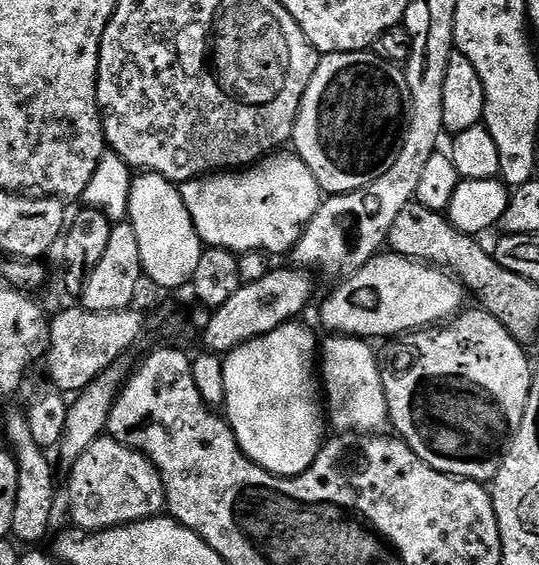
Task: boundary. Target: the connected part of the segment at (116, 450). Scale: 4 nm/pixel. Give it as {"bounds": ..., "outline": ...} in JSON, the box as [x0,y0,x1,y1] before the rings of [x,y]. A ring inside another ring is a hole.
{"bounds":[68,437,165,531],"outline":[[[101,437],[70,468],[68,511],[81,531],[105,531],[159,516],[165,510],[160,470],[140,451]]]}

